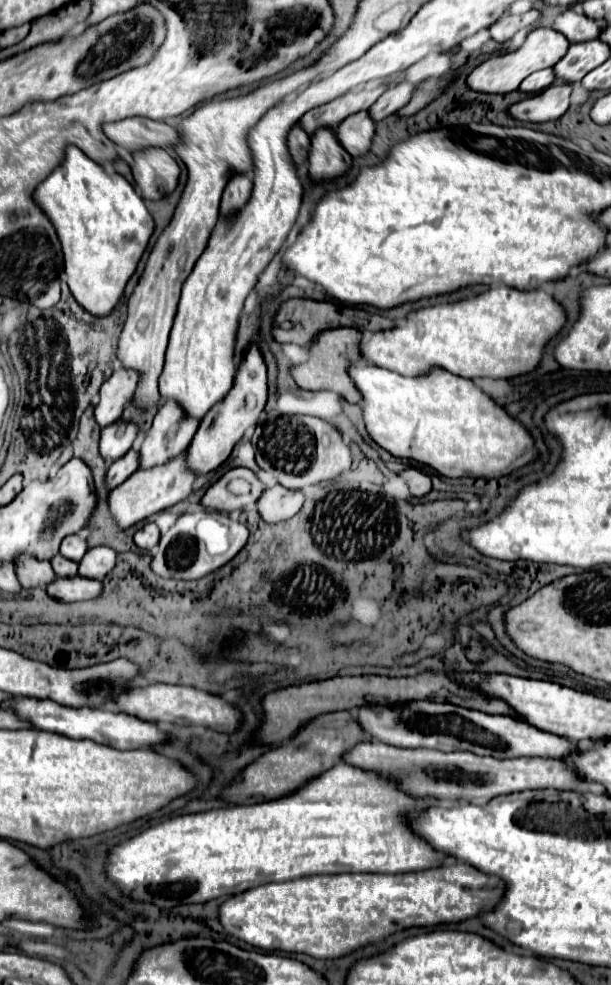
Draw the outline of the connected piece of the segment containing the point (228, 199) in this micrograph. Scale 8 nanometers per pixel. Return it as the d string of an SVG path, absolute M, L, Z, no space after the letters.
M237 173L231 177L231 181L227 183L225 191L223 191L223 199L221 199L221 211L223 213L233 213L235 209L241 209L241 205L245 205L245 201L249 199L251 193L251 181L245 173Z

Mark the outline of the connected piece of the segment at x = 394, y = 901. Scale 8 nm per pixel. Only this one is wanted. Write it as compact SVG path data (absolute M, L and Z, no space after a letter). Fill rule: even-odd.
M445 861L441 867L413 871L413 873L339 873L339 875L307 875L283 883L265 883L229 897L219 905L219 923L223 929L263 951L307 953L317 959L341 957L357 947L375 943L395 931L407 927L427 927L437 923L457 923L461 919L477 917L489 905L499 901L501 881L493 875L479 873L463 861Z

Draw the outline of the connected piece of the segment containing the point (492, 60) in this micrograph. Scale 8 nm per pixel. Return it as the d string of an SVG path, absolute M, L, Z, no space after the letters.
M533 29L525 43L515 49L515 51L509 51L509 53L503 53L503 55L495 55L495 57L489 57L487 61L483 61L481 65L477 65L469 75L467 75L467 85L473 89L473 91L481 91L481 93L511 93L515 91L521 81L525 77L529 77L533 71L539 71L539 69L545 69L545 67L553 67L567 51L569 47L569 41L553 31L553 29Z

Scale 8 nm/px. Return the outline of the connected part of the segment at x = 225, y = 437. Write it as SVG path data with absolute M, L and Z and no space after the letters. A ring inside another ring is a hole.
M251 347L245 351L243 361L239 365L239 373L235 377L233 389L227 393L223 401L219 401L203 419L201 425L187 449L187 469L193 475L207 475L213 469L217 469L233 451L237 441L243 437L243 433L255 425L257 415L263 411L267 401L267 369L263 363L263 357L257 347Z

